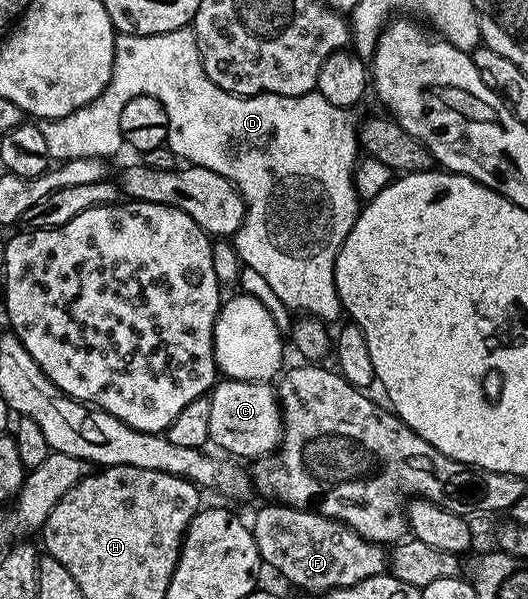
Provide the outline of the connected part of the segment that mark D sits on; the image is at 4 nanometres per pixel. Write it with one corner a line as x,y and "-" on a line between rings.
187,25
175,31
160,33
159,35
123,35
118,33
114,37
114,77
108,81
108,85
100,93
100,97
96,97
88,105
84,105
64,117
45,120
44,130
51,160
79,159
85,155
110,157
110,154
114,151
114,139
116,141
119,138
118,118
121,115
121,110
124,109
124,105
128,104
130,98
134,98
137,95
151,95
163,103
163,107
167,111
168,148
170,147
172,154
179,155
182,161
185,161
187,164
203,167
204,169
212,169
212,173
220,173
220,177
228,177
231,183
238,188
238,192
242,194
242,200
246,202
246,219
242,222
242,228
238,230
237,235
233,236
232,239
235,249
238,250
239,257
243,259
241,262
245,266
256,269
272,285
273,292
280,297
280,301
291,312
305,313
307,316
323,321
331,321
330,319
338,318
338,320
341,320
344,312
340,297
336,293
334,266
336,265
336,257
340,253
340,249
344,245
352,225
358,220
360,210
360,200
354,188
354,169
360,162
360,144
356,123
350,120
351,112
345,107
332,105
332,101
324,101
324,97
317,93
308,95
265,94
248,95
245,97
229,95
224,89
220,89
215,85
204,73
204,65
196,45
193,26

